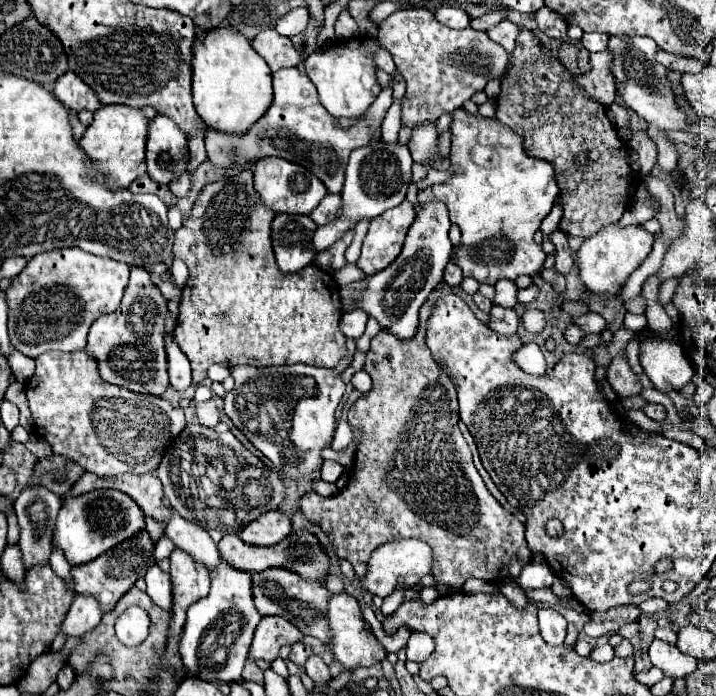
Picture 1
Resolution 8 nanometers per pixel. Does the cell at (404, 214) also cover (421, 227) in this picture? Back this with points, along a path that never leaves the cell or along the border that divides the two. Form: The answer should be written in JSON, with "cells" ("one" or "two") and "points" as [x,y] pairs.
{"cells":"two","points":[[367,277],[373,276],[374,274],[377,274],[378,272],[385,270],[400,255],[408,230],[410,229],[412,222],[414,221],[415,211]]}

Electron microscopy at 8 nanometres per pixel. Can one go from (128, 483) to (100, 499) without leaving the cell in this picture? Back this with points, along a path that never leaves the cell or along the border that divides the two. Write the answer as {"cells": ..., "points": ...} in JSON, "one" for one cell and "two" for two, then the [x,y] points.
{"cells":"two","points":[[67,497],[81,496],[92,490],[119,490],[130,496],[140,506],[144,515]]}

